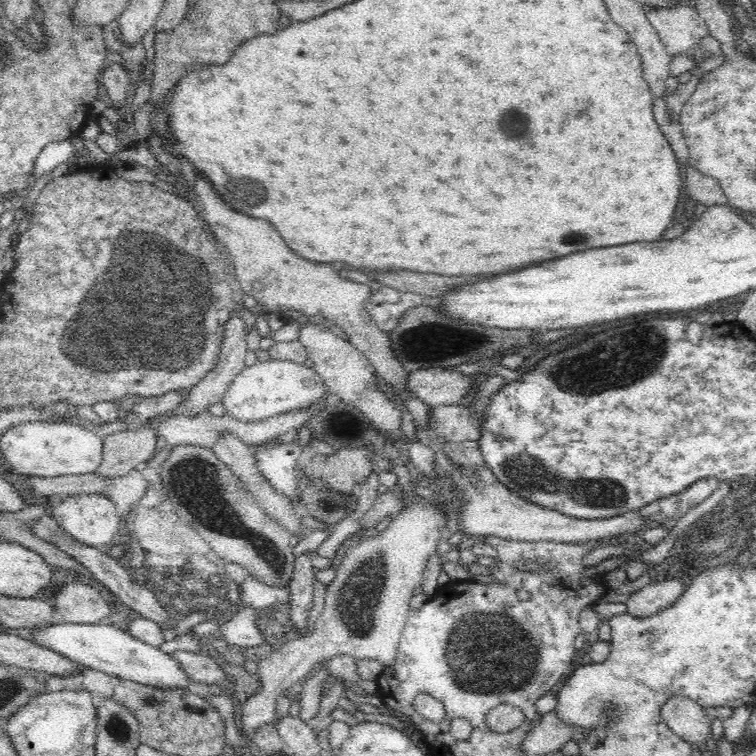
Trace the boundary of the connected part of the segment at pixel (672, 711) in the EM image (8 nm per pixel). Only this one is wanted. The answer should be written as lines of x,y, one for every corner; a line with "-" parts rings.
672,696
662,704
661,715
669,729
682,740
706,748
711,739
712,721
705,707
688,696

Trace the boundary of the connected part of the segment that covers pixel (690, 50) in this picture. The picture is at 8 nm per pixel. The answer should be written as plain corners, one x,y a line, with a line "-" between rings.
686,4
653,11
647,9
646,16
671,57
678,54
693,56
700,40
709,34
705,20
696,9

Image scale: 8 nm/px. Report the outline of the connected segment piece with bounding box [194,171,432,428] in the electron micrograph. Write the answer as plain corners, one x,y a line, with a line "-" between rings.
195,171
194,189
204,207
203,217
214,232
216,240
227,248
233,260
242,291
254,298
258,305
262,305
265,314
280,314
291,309
309,318
334,323
340,327
350,337
348,342
374,365
378,376
402,393
402,404
414,417
416,428
426,428
426,424
432,420
432,406
418,400
413,392
407,390
409,371
392,353
392,342
388,334
376,327
366,311
365,302
371,296
370,288
366,284
342,279
338,274
339,265
312,262
297,255
268,220
232,209
218,195
208,177
198,171

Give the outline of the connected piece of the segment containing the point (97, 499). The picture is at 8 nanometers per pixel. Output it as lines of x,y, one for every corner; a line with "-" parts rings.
96,493
62,496
59,503
54,503
49,507
49,513
64,531
72,535
73,539
101,549
106,547
110,540
114,538
114,534
118,532
121,519
116,510
115,502

